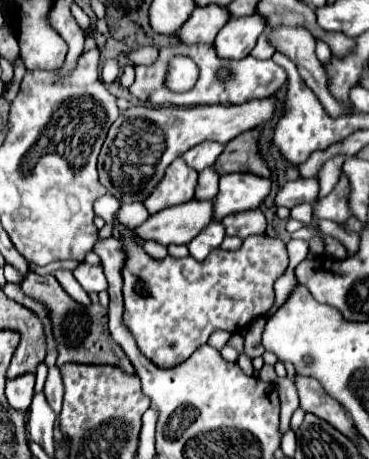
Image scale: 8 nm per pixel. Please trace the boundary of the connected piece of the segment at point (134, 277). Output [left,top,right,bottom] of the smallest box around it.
[118,234,288,368]

